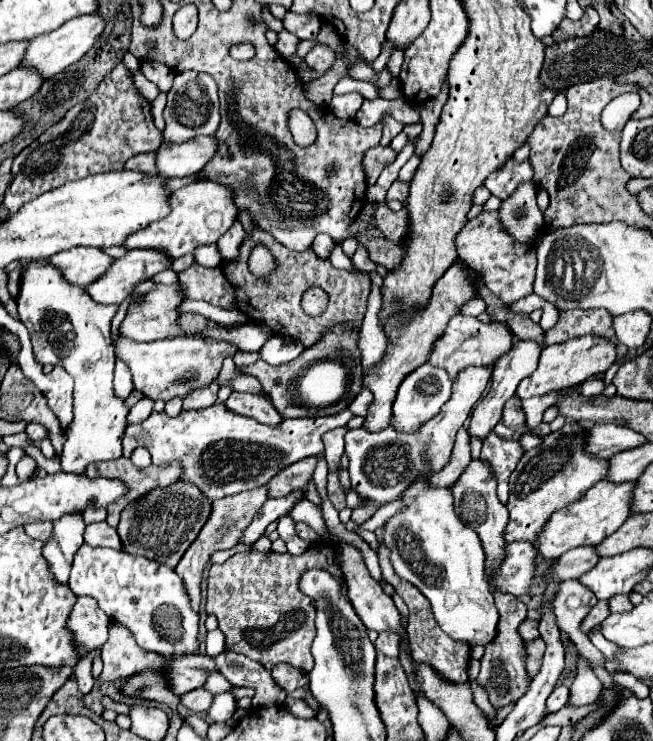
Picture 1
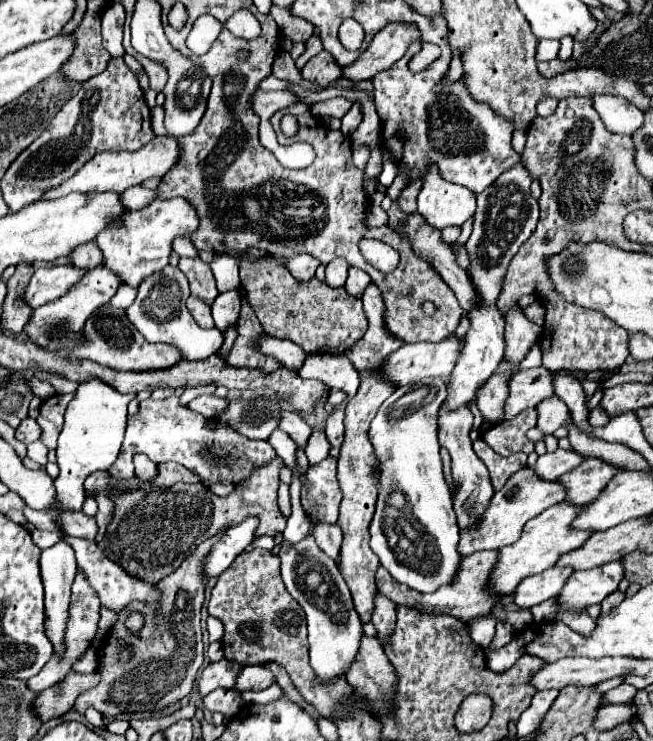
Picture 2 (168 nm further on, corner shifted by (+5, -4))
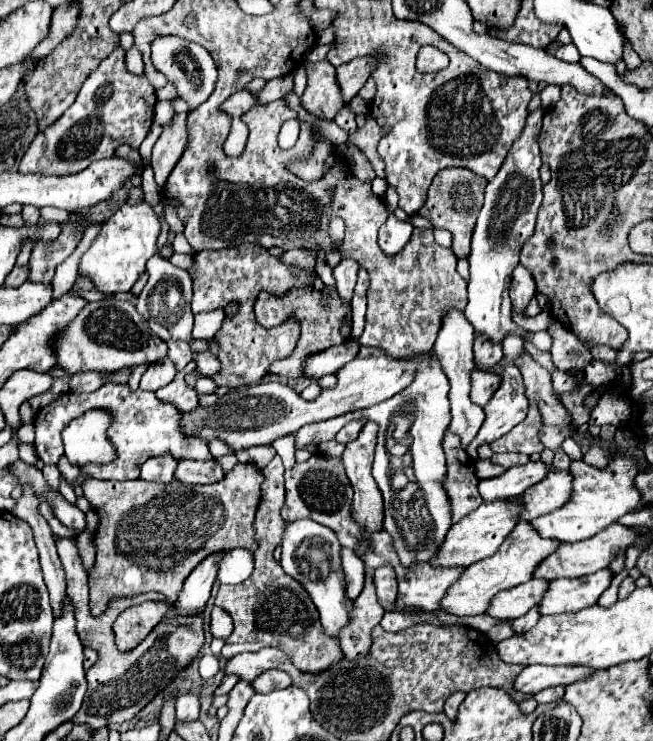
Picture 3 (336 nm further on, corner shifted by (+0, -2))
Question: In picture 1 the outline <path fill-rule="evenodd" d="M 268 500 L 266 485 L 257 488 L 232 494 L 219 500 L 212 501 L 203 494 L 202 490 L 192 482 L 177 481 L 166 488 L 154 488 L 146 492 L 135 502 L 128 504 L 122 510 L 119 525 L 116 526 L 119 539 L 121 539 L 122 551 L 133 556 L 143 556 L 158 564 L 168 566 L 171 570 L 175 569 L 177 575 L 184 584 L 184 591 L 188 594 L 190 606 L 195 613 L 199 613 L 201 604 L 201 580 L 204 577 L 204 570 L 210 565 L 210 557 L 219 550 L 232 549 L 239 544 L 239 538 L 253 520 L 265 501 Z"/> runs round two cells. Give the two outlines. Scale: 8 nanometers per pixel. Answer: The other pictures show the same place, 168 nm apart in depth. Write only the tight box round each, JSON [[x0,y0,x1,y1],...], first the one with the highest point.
[[116,480,212,570],[175,485,268,613]]

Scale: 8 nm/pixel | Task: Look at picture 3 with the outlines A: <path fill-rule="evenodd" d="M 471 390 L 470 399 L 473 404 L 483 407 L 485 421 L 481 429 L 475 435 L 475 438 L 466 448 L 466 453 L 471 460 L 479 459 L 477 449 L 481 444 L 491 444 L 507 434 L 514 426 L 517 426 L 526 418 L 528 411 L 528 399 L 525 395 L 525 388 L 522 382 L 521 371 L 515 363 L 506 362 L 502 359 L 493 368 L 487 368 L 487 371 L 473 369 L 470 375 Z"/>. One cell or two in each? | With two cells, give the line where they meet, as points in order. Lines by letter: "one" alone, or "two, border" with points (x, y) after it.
A: two, border (486, 371), (496, 373), (500, 380), (484, 407)

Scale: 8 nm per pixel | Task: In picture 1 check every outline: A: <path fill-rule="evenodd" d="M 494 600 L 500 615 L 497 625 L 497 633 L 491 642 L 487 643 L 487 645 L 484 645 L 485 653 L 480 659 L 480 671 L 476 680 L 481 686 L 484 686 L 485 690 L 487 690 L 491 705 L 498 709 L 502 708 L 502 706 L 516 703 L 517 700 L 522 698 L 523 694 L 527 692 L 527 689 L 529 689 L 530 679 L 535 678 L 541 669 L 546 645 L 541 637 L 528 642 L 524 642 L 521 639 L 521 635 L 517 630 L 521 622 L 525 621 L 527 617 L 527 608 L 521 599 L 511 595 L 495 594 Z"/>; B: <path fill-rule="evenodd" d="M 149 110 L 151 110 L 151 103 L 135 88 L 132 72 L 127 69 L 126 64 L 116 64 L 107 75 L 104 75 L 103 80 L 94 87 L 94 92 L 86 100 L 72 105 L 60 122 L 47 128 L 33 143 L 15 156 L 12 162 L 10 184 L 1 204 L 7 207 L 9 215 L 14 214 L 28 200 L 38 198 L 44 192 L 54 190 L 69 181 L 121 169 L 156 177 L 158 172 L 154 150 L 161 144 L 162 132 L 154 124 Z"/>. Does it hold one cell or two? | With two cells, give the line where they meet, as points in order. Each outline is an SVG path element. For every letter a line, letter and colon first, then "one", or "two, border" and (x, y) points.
A: two, border (524, 642), (525, 671), (530, 678)
B: two, border (153, 151), (143, 151), (135, 154), (122, 166), (123, 168)

